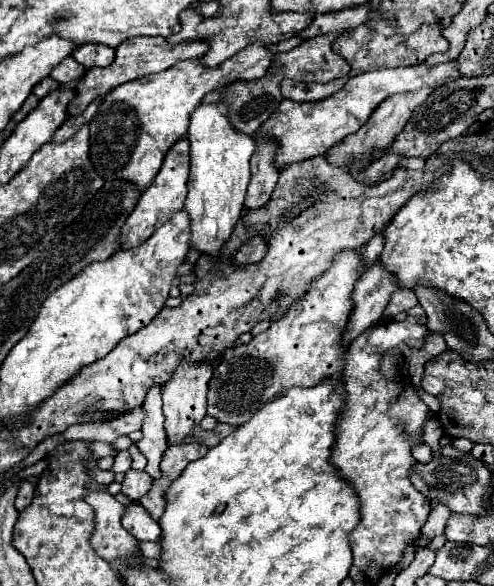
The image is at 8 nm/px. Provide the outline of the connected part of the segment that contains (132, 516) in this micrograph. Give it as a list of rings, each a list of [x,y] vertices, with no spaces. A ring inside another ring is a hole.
[[[133,502],[131,506],[127,506],[125,510],[125,518],[121,520],[121,524],[133,532],[133,536],[139,542],[159,542],[161,540],[161,526],[157,522],[153,522],[153,518],[149,518],[149,514],[145,514],[145,510],[141,510],[141,506],[137,506],[137,502]]]

